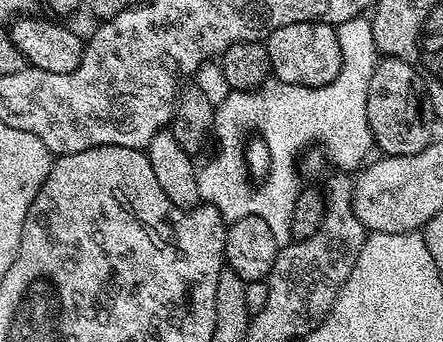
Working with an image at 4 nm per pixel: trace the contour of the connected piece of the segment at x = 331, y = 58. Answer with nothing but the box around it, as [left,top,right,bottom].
[265,23,343,87]

